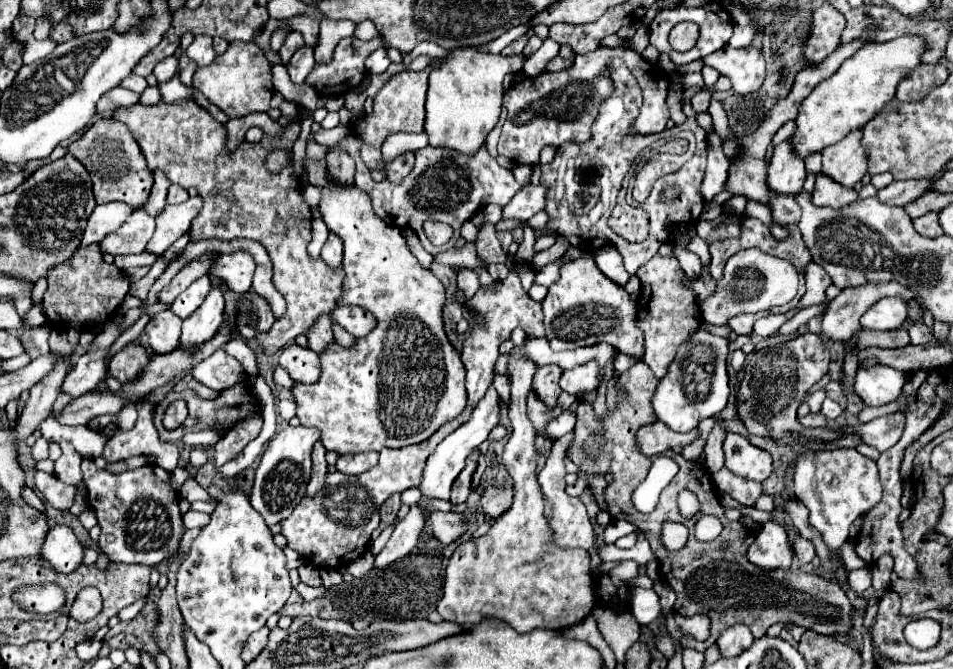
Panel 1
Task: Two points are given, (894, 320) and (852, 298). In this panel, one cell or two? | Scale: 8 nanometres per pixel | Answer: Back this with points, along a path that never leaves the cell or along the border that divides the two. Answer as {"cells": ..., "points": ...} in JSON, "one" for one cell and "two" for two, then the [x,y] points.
{"cells":"two","points":[[860,329],[860,318],[863,316],[863,313],[866,313],[867,309],[870,309],[879,299],[888,296],[900,296],[906,302]]}

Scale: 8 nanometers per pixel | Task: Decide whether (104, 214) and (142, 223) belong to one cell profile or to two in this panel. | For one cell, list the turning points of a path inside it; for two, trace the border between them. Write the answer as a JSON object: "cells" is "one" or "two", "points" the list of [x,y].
{"cells":"two","points":[[100,243],[108,234],[119,230],[120,226],[123,226],[124,222],[131,216],[131,213],[136,210]]}

